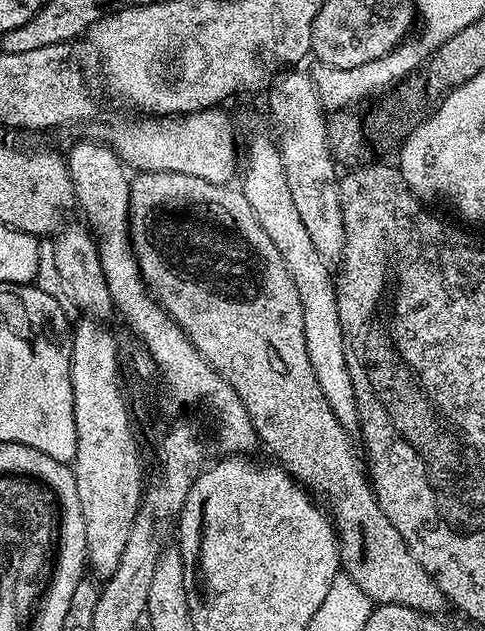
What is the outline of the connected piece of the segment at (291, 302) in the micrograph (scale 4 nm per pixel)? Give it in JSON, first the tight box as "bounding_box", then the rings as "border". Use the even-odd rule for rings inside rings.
{"bounding_box":[130,171,448,614],"border":[[[168,171],[138,173],[130,182],[130,242],[134,244],[138,270],[142,273],[142,279],[146,283],[150,296],[155,301],[159,301],[162,310],[179,325],[184,335],[188,335],[192,347],[196,347],[196,351],[200,351],[200,355],[204,355],[204,359],[208,359],[212,368],[229,383],[232,391],[236,391],[236,395],[240,397],[240,403],[244,403],[244,411],[248,411],[259,442],[263,446],[267,445],[274,452],[273,460],[324,506],[330,520],[334,522],[334,532],[338,534],[338,559],[341,572],[350,577],[352,583],[356,583],[356,587],[360,587],[360,591],[364,591],[364,595],[368,595],[368,599],[374,605],[399,605],[412,607],[421,613],[441,614],[443,612],[441,609],[447,608],[448,605],[445,595],[440,591],[440,587],[436,587],[428,571],[424,571],[424,567],[416,563],[416,555],[408,551],[400,531],[392,527],[388,515],[380,511],[380,503],[373,489],[370,488],[370,479],[360,462],[359,454],[358,457],[354,454],[354,447],[350,443],[351,434],[340,425],[339,420],[332,413],[332,408],[324,399],[323,392],[320,391],[316,374],[308,359],[308,344],[304,341],[304,311],[300,307],[300,295],[296,291],[296,283],[292,283],[292,275],[288,275],[288,267],[280,251],[276,251],[276,243],[272,243],[264,227],[260,227],[256,219],[256,211],[252,211],[252,203],[248,203],[241,188],[208,183],[208,179],[196,179],[196,175],[180,175]]]}

